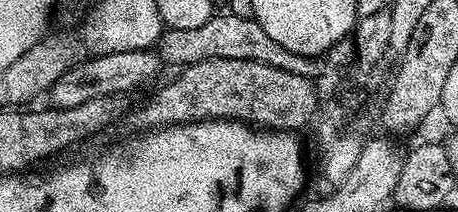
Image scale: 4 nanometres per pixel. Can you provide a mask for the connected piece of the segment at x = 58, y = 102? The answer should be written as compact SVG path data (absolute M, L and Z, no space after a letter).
M151 49L141 51L121 51L100 57L88 56L87 60L74 65L65 75L61 75L53 83L49 91L50 104L57 109L81 107L81 103L89 103L89 99L125 95L129 89L139 89L147 85L161 70L161 62Z

